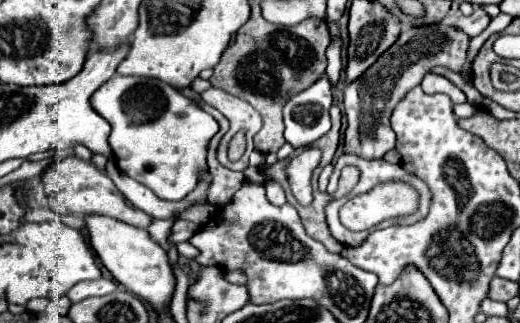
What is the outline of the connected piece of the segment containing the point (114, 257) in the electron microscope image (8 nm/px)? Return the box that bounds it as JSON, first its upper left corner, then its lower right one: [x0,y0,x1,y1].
[84,214,176,306]

